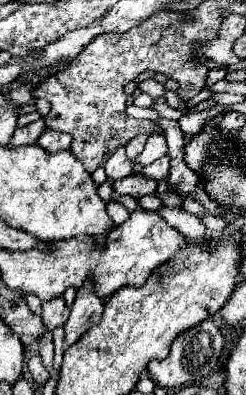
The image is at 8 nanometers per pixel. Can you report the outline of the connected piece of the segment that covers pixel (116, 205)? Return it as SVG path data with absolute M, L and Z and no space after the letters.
M115 201L107 204L107 212L109 212L115 226L124 223L130 216L127 208L123 204Z

